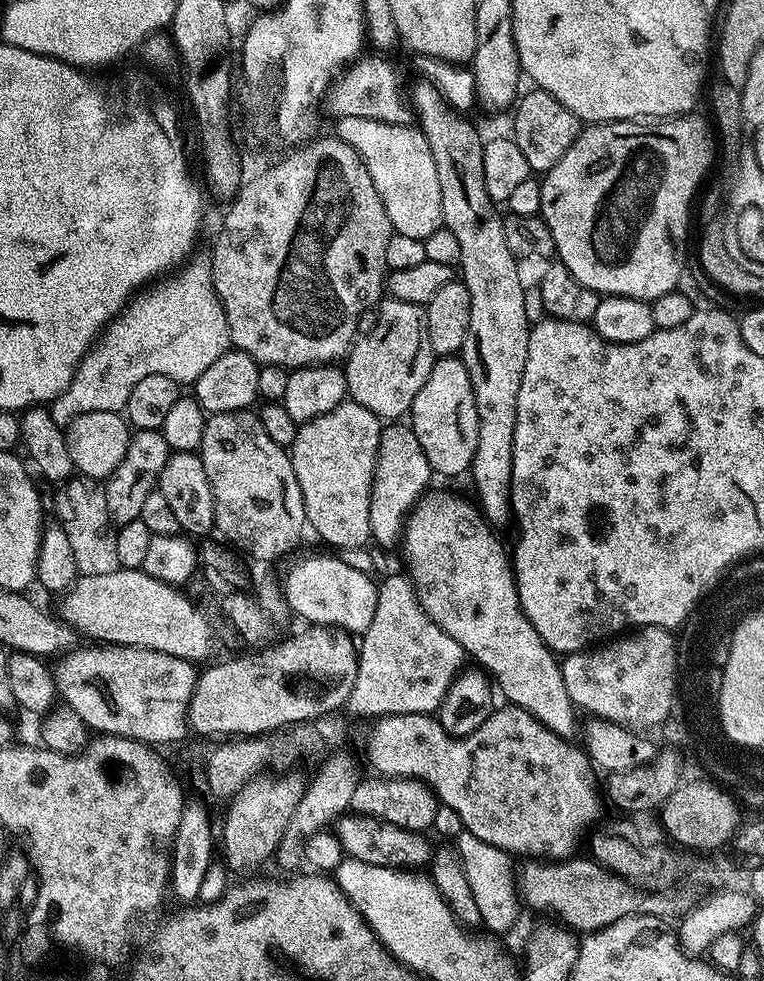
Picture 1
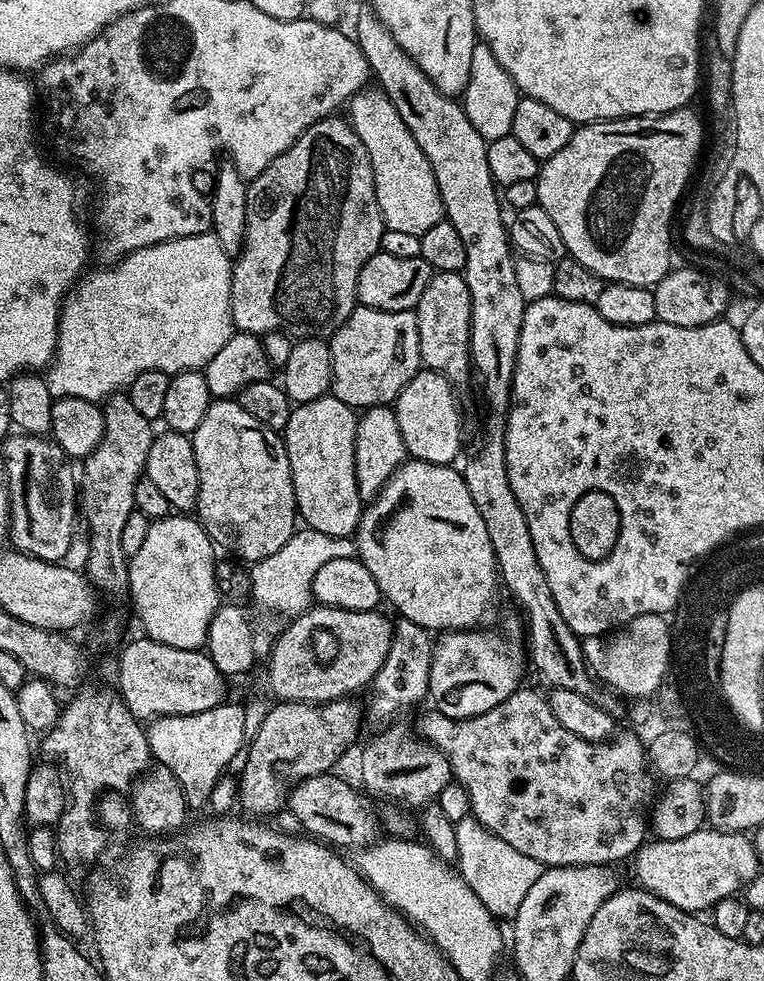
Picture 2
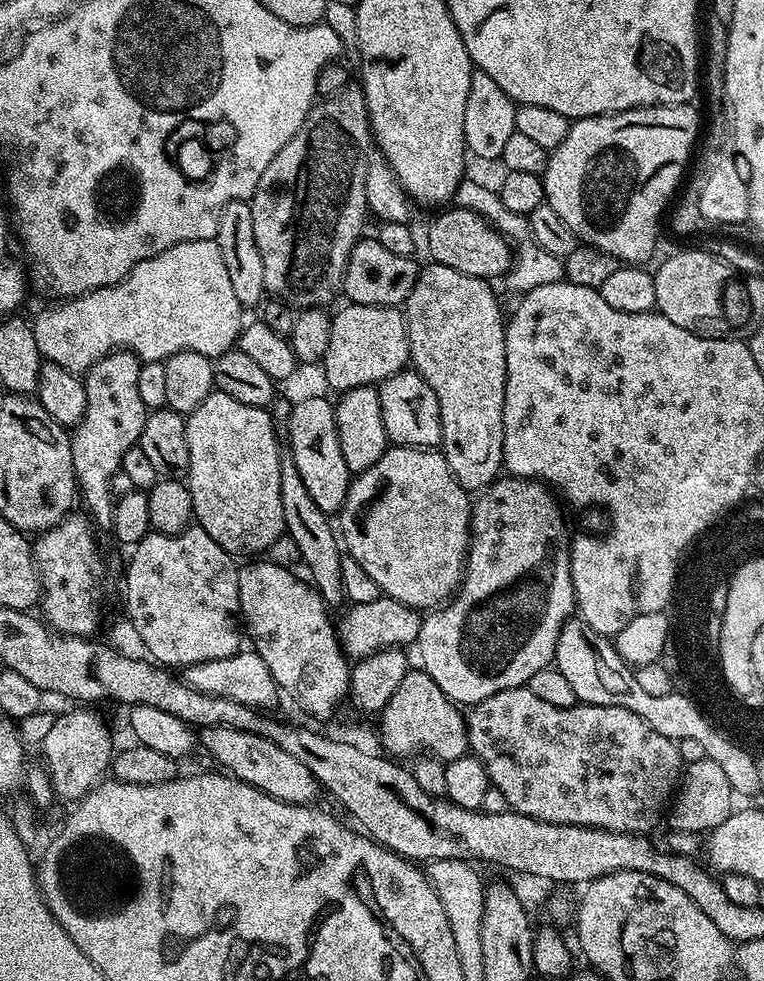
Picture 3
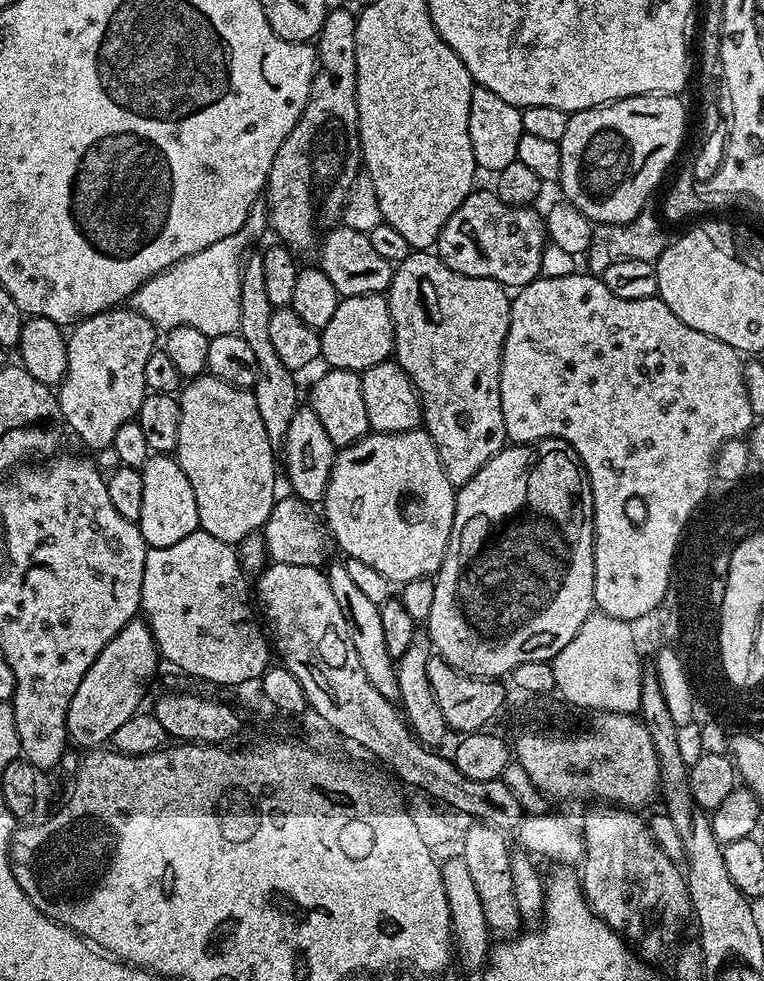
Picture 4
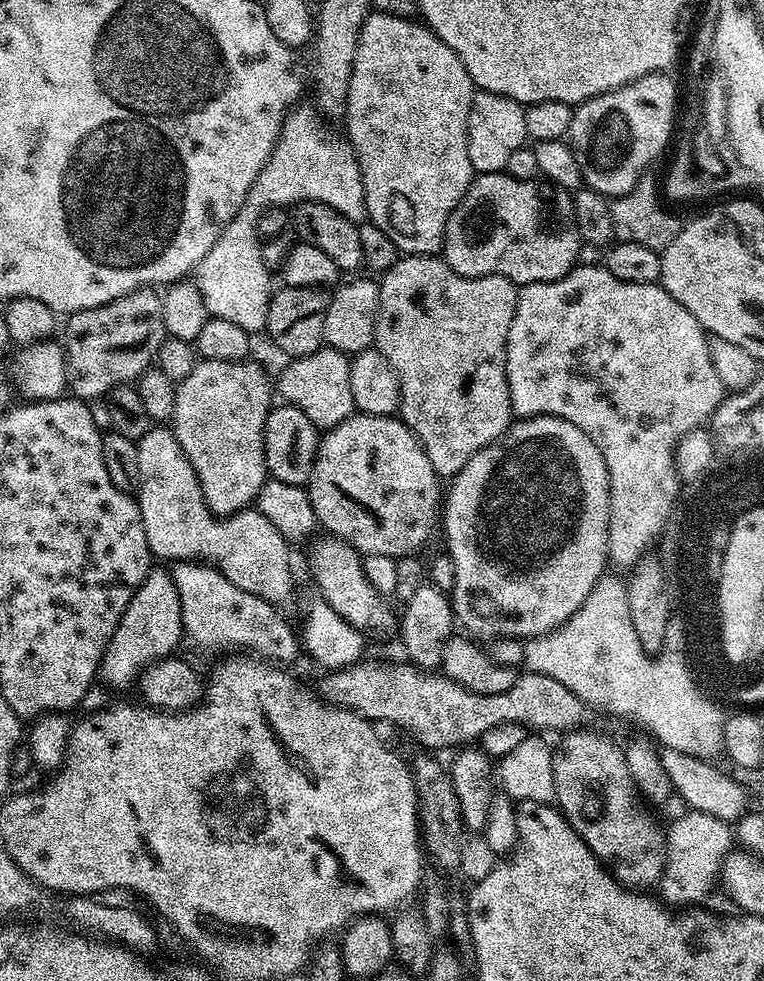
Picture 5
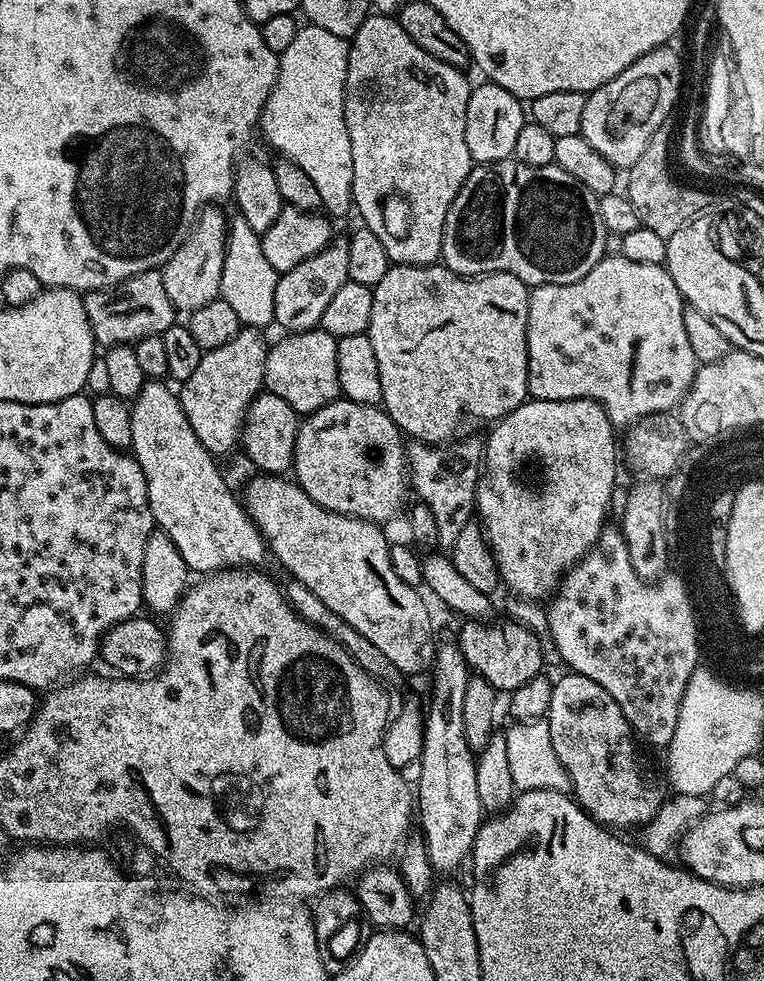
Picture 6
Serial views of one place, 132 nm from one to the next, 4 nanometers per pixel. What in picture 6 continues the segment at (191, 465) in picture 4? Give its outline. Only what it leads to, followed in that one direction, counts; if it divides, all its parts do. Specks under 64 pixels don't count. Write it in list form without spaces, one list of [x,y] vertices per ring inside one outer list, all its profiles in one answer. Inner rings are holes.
[[[241,327],[240,332],[234,334],[230,342],[226,342],[226,346],[207,349],[201,355],[194,374],[190,374],[190,378],[186,378],[179,385],[178,395],[182,410],[186,414],[186,422],[190,422],[194,434],[198,434],[198,442],[202,442],[202,446],[206,446],[206,450],[211,452],[213,457],[223,458],[241,443],[248,408],[264,388],[266,358],[270,347],[269,341],[264,341],[264,335],[263,331]]]

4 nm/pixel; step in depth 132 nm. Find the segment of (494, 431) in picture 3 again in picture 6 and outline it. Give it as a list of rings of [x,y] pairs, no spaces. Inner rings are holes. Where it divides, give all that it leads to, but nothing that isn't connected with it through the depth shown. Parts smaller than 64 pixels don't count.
[[[440,262],[392,264],[388,267],[382,282],[378,282],[372,289],[374,306],[370,310],[370,326],[366,334],[370,338],[370,346],[374,346],[374,358],[378,358],[378,382],[382,382],[380,404],[405,437],[422,444],[446,444],[453,437],[460,438],[467,433],[464,431],[468,428],[468,420],[488,420],[487,422],[501,420],[529,399],[528,343],[526,342],[529,291],[529,285],[523,284],[517,276],[509,272],[490,272],[483,276],[459,276],[457,272],[445,268]]]

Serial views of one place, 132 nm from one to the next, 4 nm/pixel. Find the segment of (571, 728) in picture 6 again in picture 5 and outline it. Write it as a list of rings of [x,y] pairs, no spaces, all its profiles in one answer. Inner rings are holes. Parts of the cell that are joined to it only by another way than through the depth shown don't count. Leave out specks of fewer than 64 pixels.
[[[583,730],[569,731],[567,733],[567,735],[565,735],[563,737],[563,738],[565,738],[565,740],[561,742],[560,748],[559,748],[559,744],[558,744],[558,751],[552,757],[552,765],[554,766],[554,790],[556,791],[555,807],[559,808],[560,811],[564,813],[564,817],[570,822],[570,826],[572,827],[572,829],[582,838],[582,842],[586,842],[586,846],[590,846],[590,850],[592,851],[592,853],[595,856],[597,856],[598,859],[600,860],[600,863],[603,864],[604,867],[607,868],[608,871],[612,873],[612,877],[614,877],[614,879],[616,879],[619,884],[623,884],[624,887],[630,888],[630,889],[633,889],[633,890],[652,890],[652,889],[655,889],[657,887],[657,885],[659,885],[659,883],[660,883],[660,879],[663,876],[664,867],[666,866],[666,858],[667,858],[666,846],[667,846],[667,842],[665,840],[665,835],[666,835],[665,829],[663,827],[661,827],[661,829],[660,829],[659,826],[656,825],[655,818],[652,817],[651,814],[647,812],[647,810],[649,811],[649,809],[646,807],[645,801],[642,799],[640,793],[636,791],[636,783],[634,783],[634,781],[632,781],[632,779],[630,778],[630,770],[626,766],[626,758],[624,757],[624,748],[621,747],[621,745],[619,745],[619,746],[616,745],[615,742],[612,741],[610,737],[603,736],[603,734],[600,733],[600,732],[582,732],[582,731]]]

